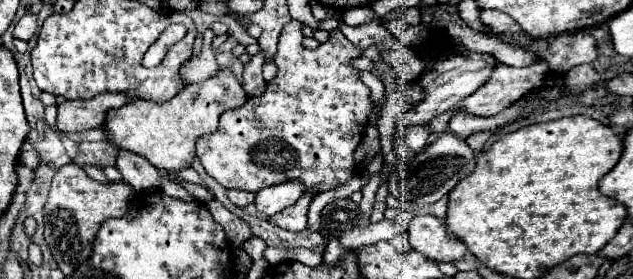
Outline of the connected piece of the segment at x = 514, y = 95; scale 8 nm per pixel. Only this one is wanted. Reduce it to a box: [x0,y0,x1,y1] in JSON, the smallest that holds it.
[427,55,551,133]

